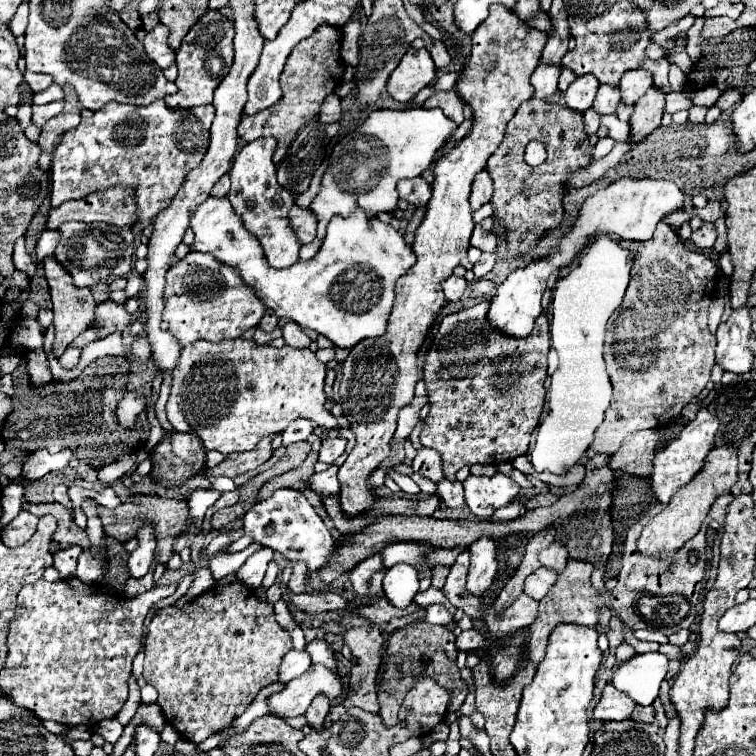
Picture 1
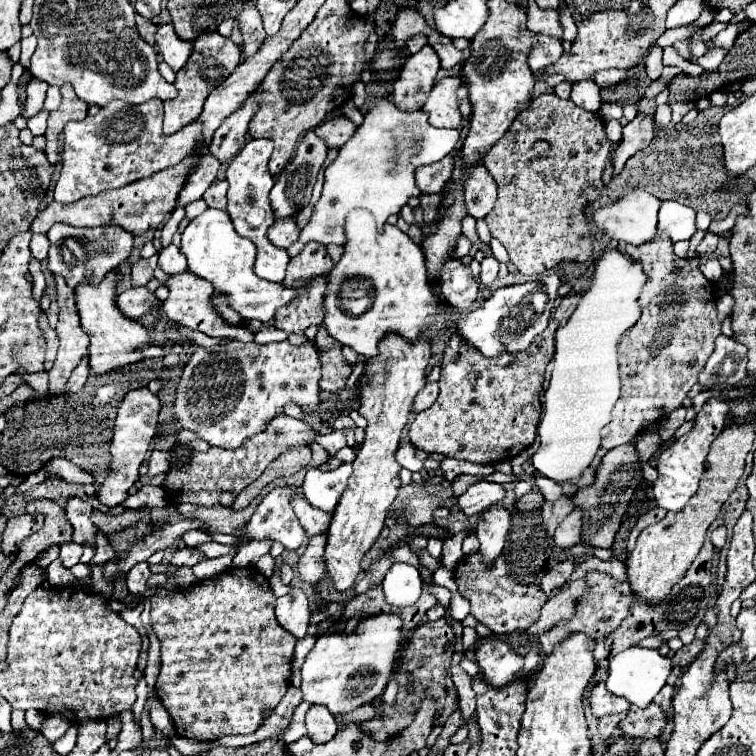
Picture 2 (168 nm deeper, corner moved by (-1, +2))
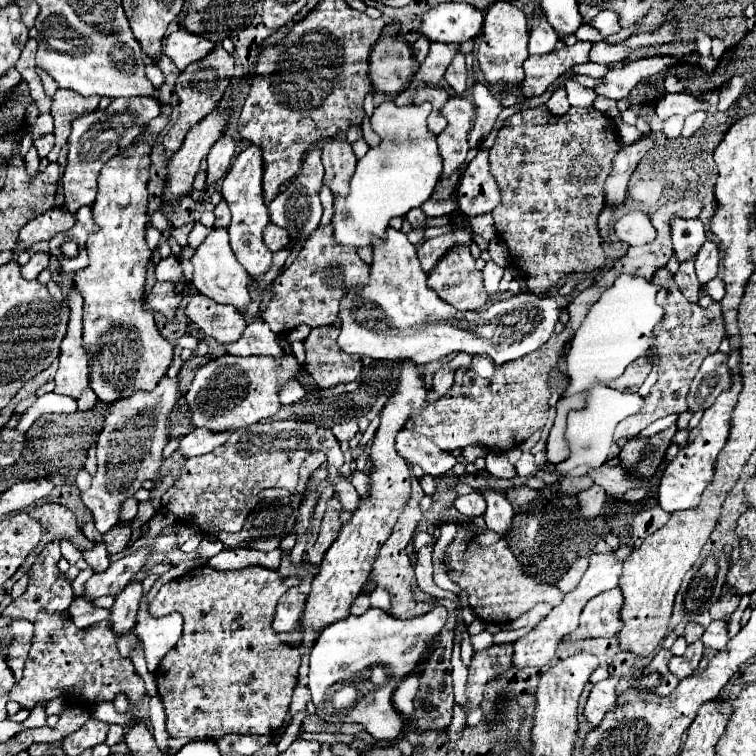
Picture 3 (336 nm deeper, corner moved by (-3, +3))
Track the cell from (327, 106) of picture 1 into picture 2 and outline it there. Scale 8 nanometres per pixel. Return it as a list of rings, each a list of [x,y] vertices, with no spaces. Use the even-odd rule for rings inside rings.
[[[346,117],[328,119],[314,129],[314,133],[326,143],[328,149],[342,149],[354,131],[356,131],[356,125]]]

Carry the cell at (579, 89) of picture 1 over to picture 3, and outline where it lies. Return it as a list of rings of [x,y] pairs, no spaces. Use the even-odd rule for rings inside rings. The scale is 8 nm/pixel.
[[[568,82],[566,92],[568,92],[570,106],[580,106],[580,108],[592,108],[592,102],[596,98],[596,92],[592,88],[580,86],[576,82]]]

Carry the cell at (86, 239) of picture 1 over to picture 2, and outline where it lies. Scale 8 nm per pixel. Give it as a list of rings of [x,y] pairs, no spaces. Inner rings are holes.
[[[56,223],[46,235],[50,239],[48,269],[54,275],[62,275],[72,289],[82,281],[100,283],[110,269],[116,269],[120,263],[124,263],[130,257],[132,243],[134,243],[134,237],[116,225],[72,227],[72,225]]]

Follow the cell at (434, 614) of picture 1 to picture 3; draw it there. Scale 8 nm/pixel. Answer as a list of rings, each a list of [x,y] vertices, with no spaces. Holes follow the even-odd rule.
[[[434,606],[430,612],[400,620],[392,614],[370,608],[362,616],[348,616],[322,630],[310,652],[310,674],[308,688],[316,714],[326,722],[358,722],[376,740],[392,742],[400,738],[404,722],[392,704],[392,692],[398,682],[414,672],[414,666],[422,660],[430,646],[430,640],[438,636],[446,624],[446,608]],[[354,684],[356,698],[348,706],[336,706],[334,698],[342,688]]]

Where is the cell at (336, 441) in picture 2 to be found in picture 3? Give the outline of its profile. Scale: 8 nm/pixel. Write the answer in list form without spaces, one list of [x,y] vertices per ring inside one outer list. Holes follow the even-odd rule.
[[[348,420],[344,424],[336,424],[332,428],[332,432],[338,438],[338,442],[350,442],[358,434],[358,424],[356,424],[356,420]]]

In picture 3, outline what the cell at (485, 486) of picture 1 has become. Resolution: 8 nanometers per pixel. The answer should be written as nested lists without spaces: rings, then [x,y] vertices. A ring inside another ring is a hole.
[[[470,492],[466,496],[460,496],[454,500],[454,506],[460,514],[468,516],[468,518],[476,518],[476,516],[482,516],[484,510],[486,510],[486,500],[480,492]]]

